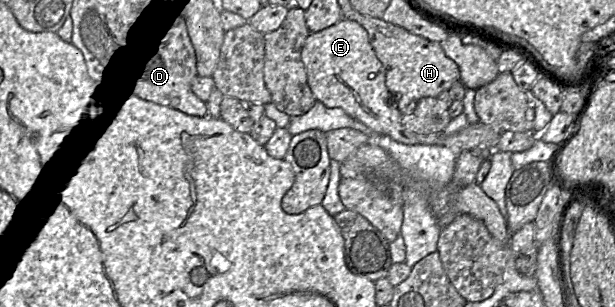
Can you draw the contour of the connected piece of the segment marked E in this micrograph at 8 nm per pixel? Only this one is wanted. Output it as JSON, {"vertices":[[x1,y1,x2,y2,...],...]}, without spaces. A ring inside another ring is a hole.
{"vertices":[[343,18,333,26,310,33,305,40,301,57,306,70,308,84,316,100,322,102,328,108,344,110,349,116,369,127,376,136,390,136,395,141,408,145,439,145,472,150,475,147,496,149,499,138,503,133,481,122,469,124,466,128,454,134,446,134,444,131,419,134,407,129,402,123,401,111,394,104,393,97,386,86,385,70,370,44,368,33,360,24,353,20]]}

